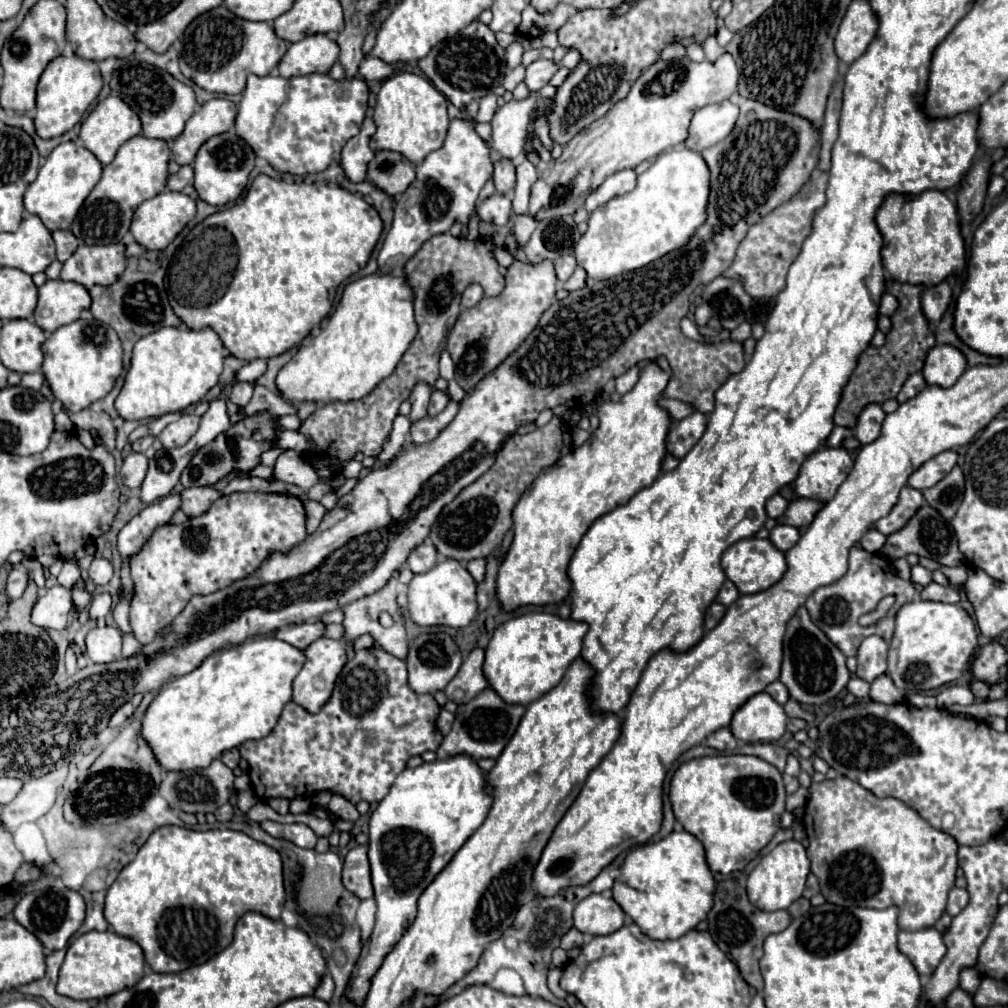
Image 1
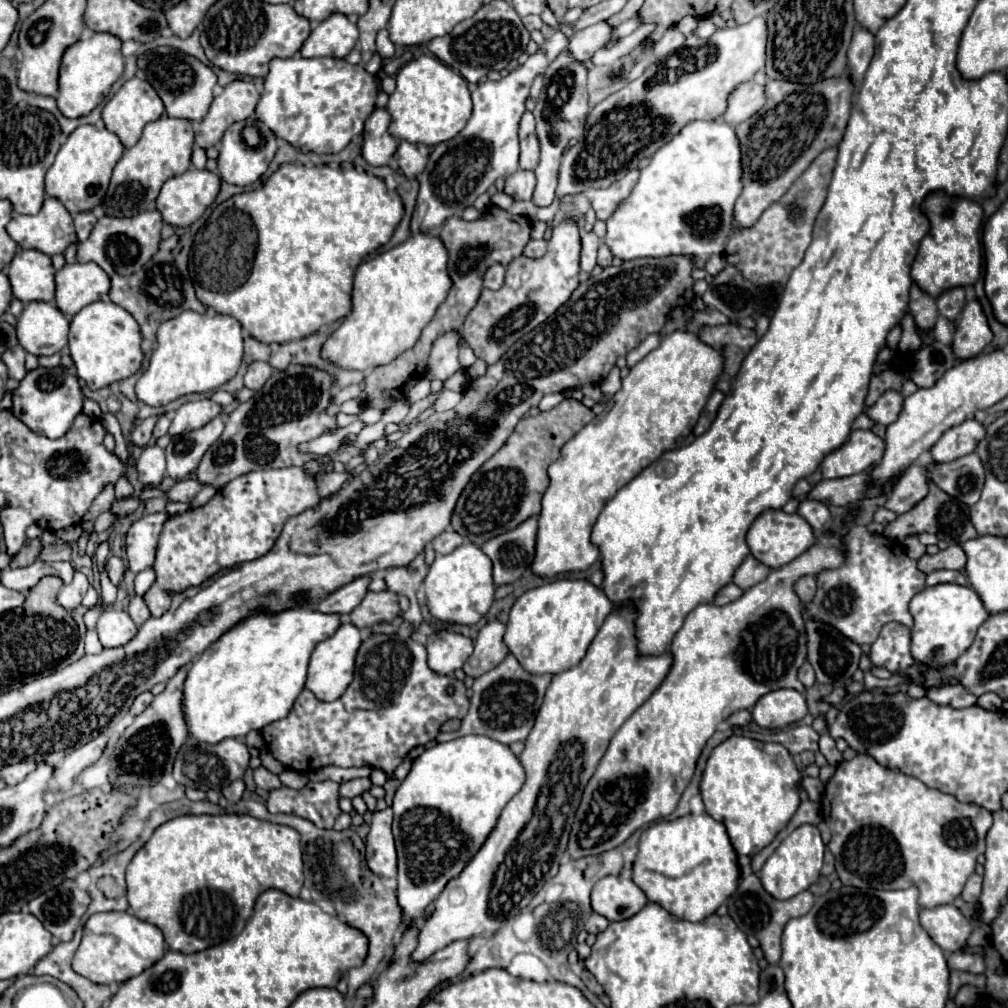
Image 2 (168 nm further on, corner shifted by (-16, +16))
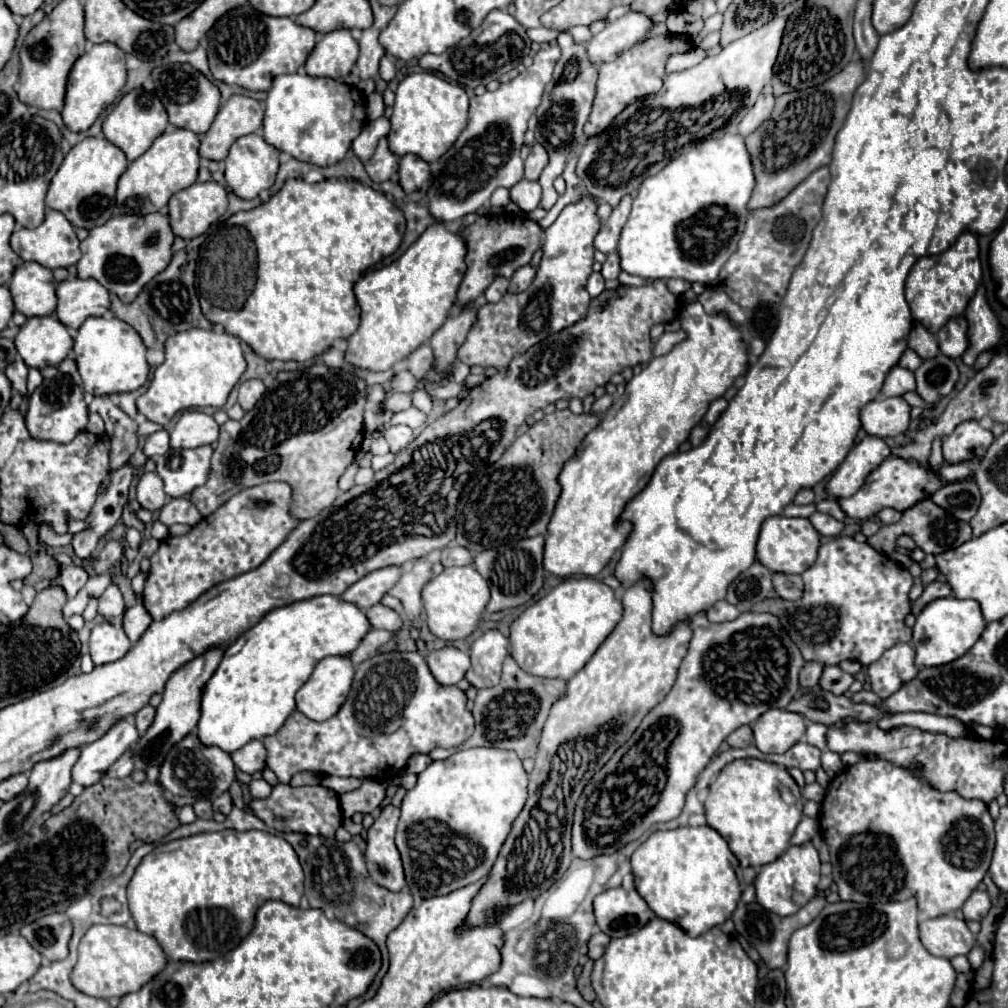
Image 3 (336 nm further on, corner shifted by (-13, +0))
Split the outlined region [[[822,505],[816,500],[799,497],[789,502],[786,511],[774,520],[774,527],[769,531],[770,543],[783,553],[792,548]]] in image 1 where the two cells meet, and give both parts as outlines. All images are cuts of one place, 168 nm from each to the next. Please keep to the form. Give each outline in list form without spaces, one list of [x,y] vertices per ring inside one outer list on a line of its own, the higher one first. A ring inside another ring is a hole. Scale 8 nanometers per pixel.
[[[797,498],[789,502],[786,511],[774,520],[774,524],[787,524],[803,532],[812,523],[815,514],[820,511],[823,504],[808,498]]]
[[[774,524],[774,527],[769,531],[769,540],[776,549],[785,553],[798,542],[801,531],[787,524]]]

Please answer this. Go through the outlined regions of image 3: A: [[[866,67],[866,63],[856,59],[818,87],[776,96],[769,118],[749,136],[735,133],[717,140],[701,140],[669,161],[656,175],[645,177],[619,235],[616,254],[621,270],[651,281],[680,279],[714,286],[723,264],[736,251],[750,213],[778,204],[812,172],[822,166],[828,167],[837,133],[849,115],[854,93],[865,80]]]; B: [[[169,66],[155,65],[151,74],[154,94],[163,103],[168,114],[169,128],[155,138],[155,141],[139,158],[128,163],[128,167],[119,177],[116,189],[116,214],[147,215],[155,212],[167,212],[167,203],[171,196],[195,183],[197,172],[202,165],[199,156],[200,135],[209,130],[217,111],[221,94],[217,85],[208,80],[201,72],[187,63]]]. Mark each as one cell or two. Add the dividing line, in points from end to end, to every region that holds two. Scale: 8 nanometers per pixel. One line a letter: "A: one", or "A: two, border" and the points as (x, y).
A: two, border (744, 137), (744, 146), (751, 160), (755, 180), (747, 200), (750, 212)
B: two, border (171, 127), (183, 127), (199, 135)

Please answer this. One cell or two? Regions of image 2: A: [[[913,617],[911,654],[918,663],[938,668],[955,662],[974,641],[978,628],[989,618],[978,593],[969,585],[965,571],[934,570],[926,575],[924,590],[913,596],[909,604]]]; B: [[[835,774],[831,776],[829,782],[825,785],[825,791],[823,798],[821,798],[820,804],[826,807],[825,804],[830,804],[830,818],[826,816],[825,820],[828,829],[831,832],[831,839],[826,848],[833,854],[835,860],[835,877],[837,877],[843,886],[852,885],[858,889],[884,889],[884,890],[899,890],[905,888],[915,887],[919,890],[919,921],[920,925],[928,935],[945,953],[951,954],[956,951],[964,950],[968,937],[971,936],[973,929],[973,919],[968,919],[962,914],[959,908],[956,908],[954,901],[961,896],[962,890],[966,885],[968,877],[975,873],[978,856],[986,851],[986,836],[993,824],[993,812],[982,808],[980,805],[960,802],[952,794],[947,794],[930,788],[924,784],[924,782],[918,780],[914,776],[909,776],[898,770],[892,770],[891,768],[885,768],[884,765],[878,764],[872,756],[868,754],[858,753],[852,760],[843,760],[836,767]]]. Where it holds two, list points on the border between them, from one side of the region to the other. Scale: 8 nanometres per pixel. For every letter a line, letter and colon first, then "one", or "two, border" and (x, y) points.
A: two, border (968, 585), (943, 582), (925, 587)
B: two, border (953, 903), (944, 903), (933, 907), (922, 906), (920, 908)

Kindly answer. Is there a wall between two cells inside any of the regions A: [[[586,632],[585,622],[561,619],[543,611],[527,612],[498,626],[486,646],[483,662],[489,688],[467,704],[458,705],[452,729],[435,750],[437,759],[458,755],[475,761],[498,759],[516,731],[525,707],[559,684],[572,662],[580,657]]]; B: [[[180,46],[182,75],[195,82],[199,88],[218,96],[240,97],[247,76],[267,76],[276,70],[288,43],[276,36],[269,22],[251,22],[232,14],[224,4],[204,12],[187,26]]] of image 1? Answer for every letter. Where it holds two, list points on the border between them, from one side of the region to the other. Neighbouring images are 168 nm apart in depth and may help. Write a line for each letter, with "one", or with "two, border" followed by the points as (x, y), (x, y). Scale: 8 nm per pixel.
A: two, border (489, 687), (507, 703), (519, 703), (524, 707)
B: one

